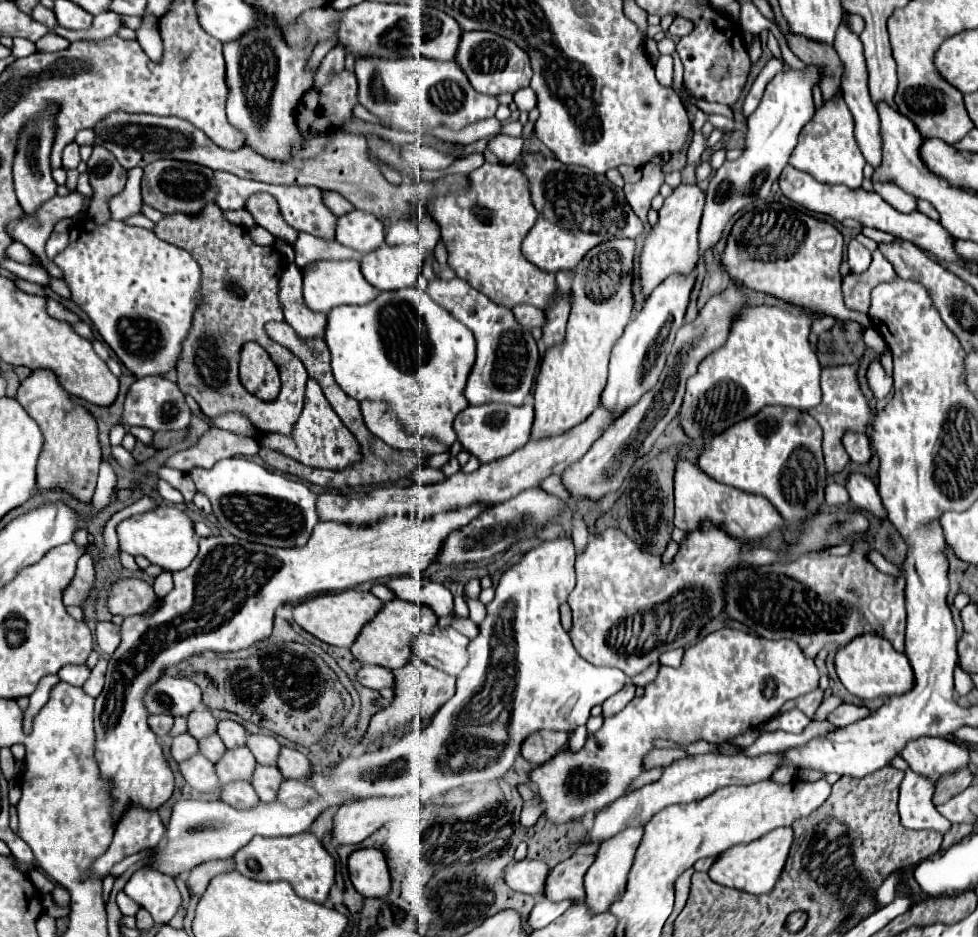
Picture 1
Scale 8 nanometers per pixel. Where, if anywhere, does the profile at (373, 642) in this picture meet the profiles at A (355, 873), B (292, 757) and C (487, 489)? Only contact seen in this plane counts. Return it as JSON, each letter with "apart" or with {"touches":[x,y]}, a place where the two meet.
{"A":"apart","B":"apart","C":"apart"}

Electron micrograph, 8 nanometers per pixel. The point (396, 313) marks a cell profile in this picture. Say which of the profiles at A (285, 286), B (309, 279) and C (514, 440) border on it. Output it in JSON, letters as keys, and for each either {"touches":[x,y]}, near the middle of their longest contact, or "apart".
{"A":{"touches":[326,326]},"B":{"touches":[354,304]},"C":{"touches":[454,420]}}

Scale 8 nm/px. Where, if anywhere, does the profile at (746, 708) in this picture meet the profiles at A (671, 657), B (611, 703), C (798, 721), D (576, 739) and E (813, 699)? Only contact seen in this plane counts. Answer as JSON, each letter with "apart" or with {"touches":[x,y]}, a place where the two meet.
{"A":{"touches":[680,662]},"B":{"touches":[622,709]},"C":{"touches":[769,719]},"D":{"touches":[581,747]},"E":{"touches":[797,697]}}

